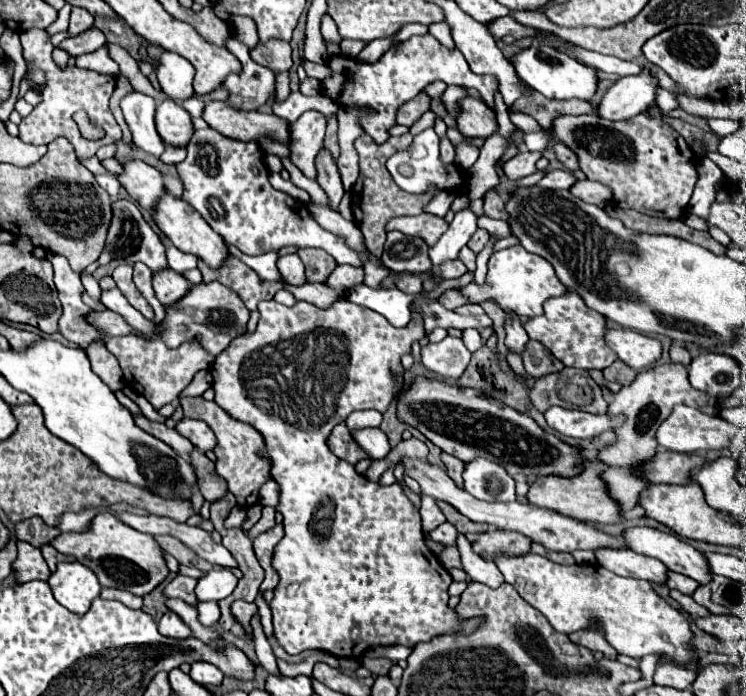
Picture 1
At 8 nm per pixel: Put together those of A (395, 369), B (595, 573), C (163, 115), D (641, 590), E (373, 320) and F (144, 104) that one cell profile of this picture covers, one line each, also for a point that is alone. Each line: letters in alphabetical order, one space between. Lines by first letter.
A E
B D
C
F

